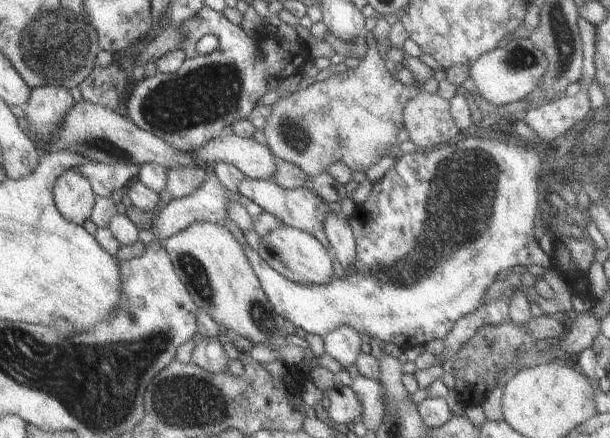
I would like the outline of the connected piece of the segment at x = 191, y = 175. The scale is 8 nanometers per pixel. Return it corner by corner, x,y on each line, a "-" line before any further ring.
174,166
167,170
166,187
173,198
190,195
205,180
206,169
202,166

